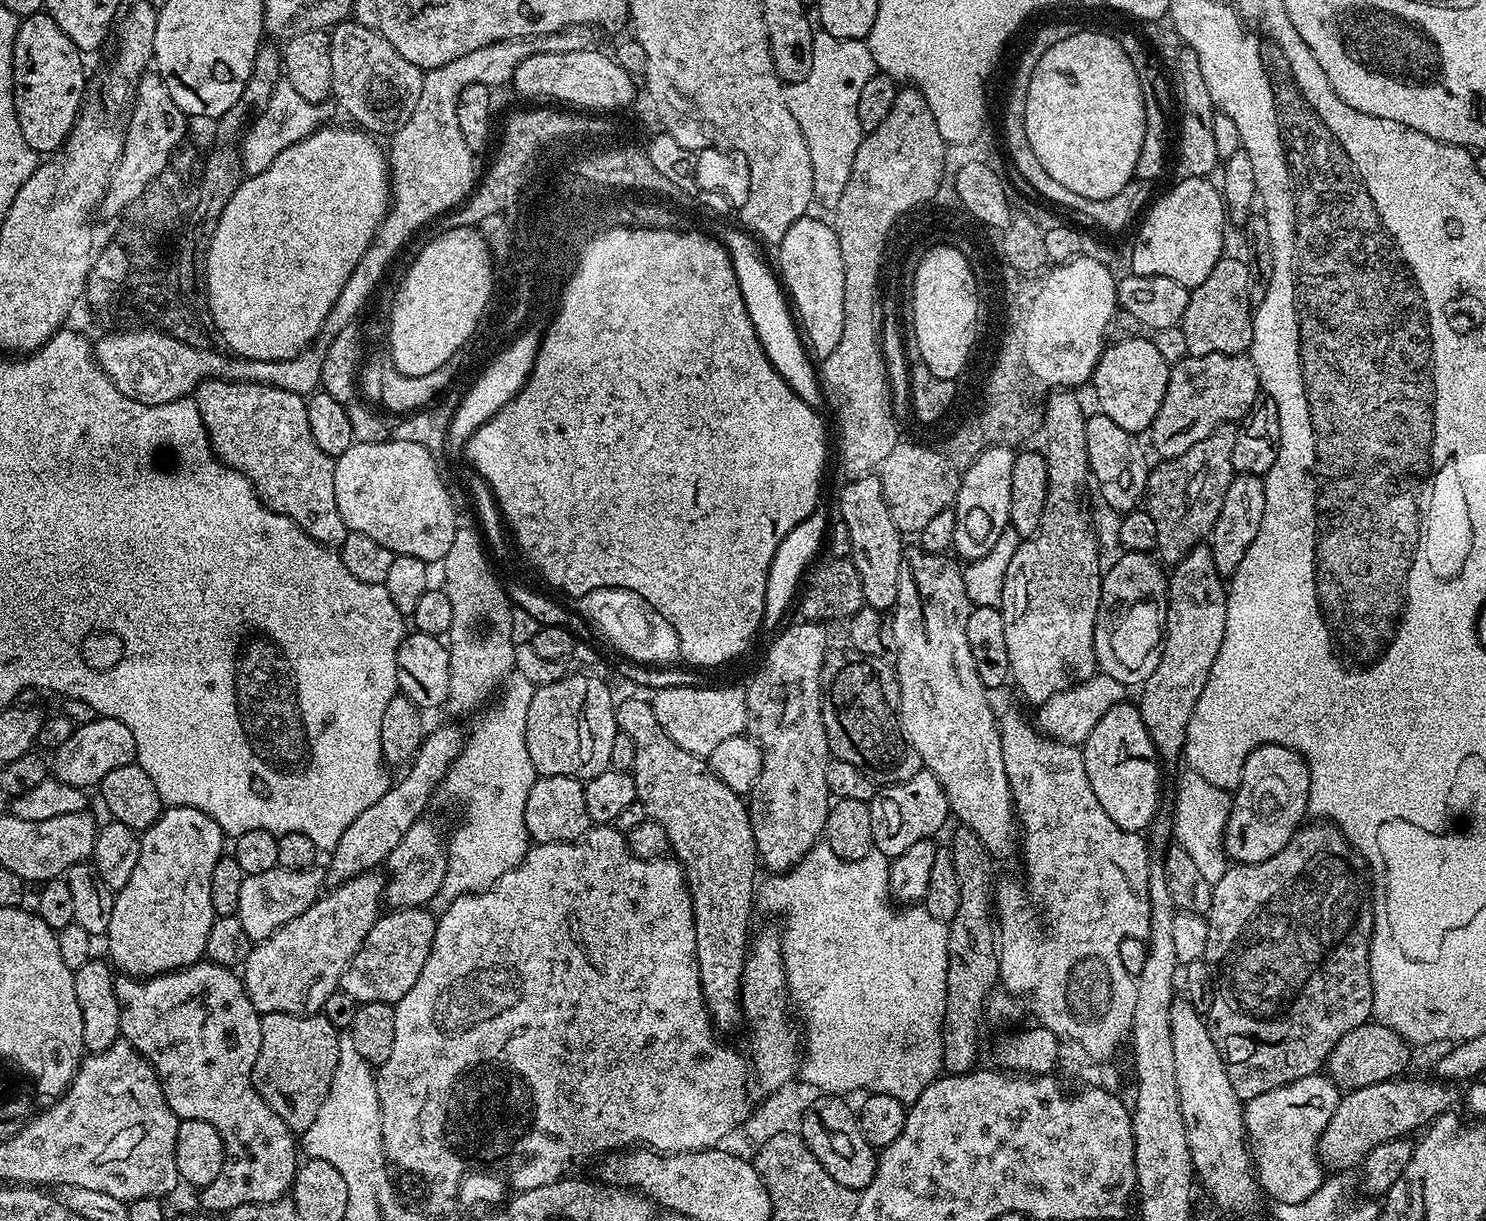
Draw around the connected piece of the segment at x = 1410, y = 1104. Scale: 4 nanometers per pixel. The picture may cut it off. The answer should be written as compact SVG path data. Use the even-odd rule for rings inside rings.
M1395 1078L1351 1089L1341 1097L1317 1148L1321 1163L1327 1169L1334 1172L1355 1169L1354 1166L1361 1165L1376 1146L1411 1135L1412 1130L1418 1126L1425 1127L1453 1107L1454 1096L1448 1089L1451 1087L1445 1083L1404 1079Z

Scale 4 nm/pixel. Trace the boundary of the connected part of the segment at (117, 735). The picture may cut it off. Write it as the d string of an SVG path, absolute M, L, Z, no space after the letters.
M97 718L89 724L73 727L70 738L66 738L66 742L55 749L54 756L55 779L83 790L91 790L90 788L95 789L99 785L102 778L106 778L106 774L110 774L110 770L133 763L136 759L136 747L130 730L126 730L122 722Z

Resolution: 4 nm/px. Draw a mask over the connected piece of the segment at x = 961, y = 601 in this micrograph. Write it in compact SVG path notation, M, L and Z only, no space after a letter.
M919 546L909 547L906 552L906 570L901 571L896 607L890 616L890 636L896 639L900 651L900 657L894 660L896 680L900 683L900 729L908 747L920 756L921 765L933 772L944 788L949 813L955 819L957 816L963 827L978 834L989 852L1006 854L1012 839L1018 836L1018 817L1012 807L1012 791L1002 762L998 716L992 713L989 689L978 678L978 666L974 666L974 654L970 654L970 638L966 638L966 622L974 605L966 594L961 565L955 562L951 555L925 552Z

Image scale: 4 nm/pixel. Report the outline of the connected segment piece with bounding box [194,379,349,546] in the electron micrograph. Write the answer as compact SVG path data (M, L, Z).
M207 379L196 388L194 399L216 459L251 482L265 508L293 520L318 544L344 543L349 530L334 502L336 462L318 450L310 434L303 395L272 385Z

